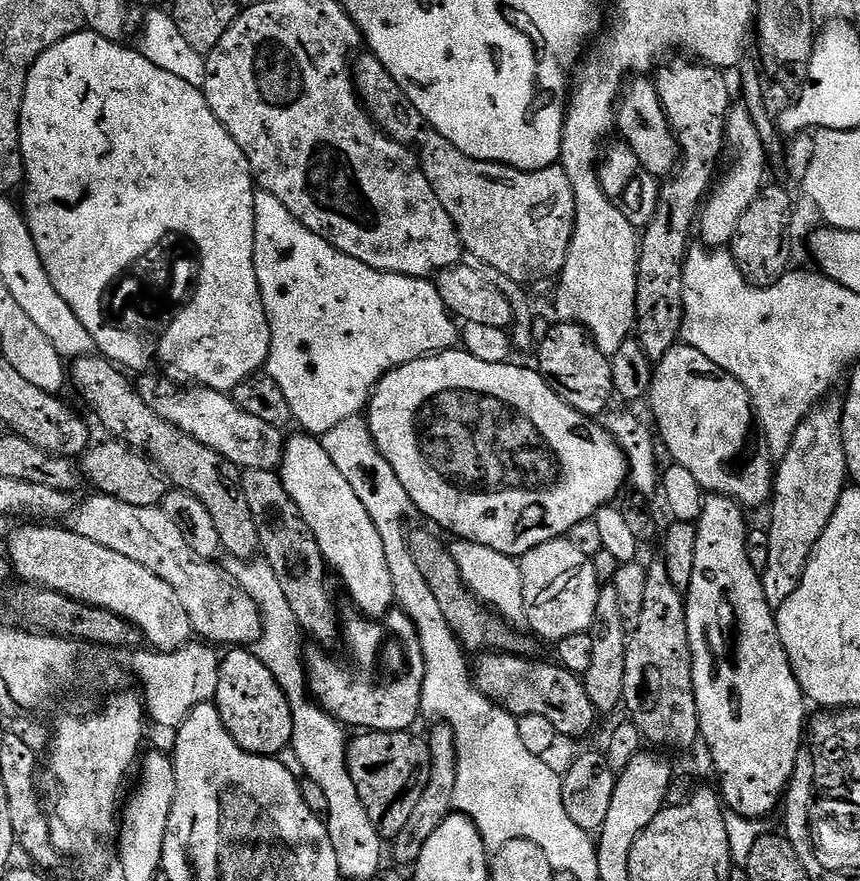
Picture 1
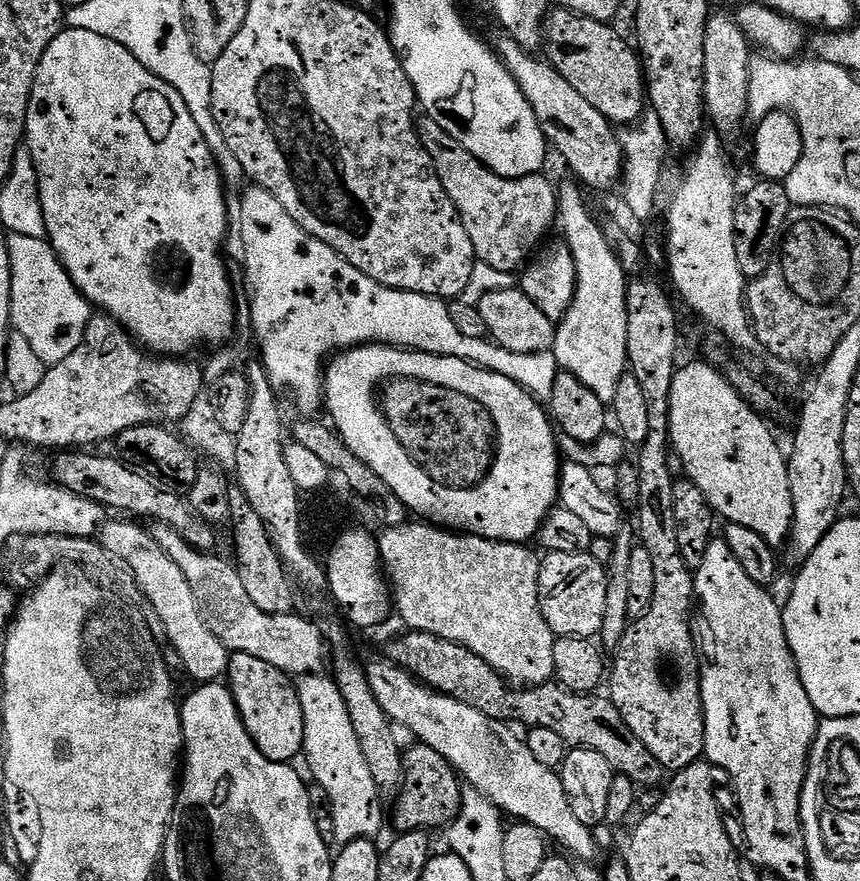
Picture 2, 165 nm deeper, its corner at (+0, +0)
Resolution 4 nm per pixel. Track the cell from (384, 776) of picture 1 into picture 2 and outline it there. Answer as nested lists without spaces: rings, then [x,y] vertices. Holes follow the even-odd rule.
[[[416,742],[412,749],[404,752],[404,780],[400,784],[400,794],[394,801],[390,820],[396,823],[395,831],[419,832],[433,830],[432,828],[447,829],[460,812],[464,788],[461,777],[456,769],[438,754],[438,750],[430,750],[430,746]]]

